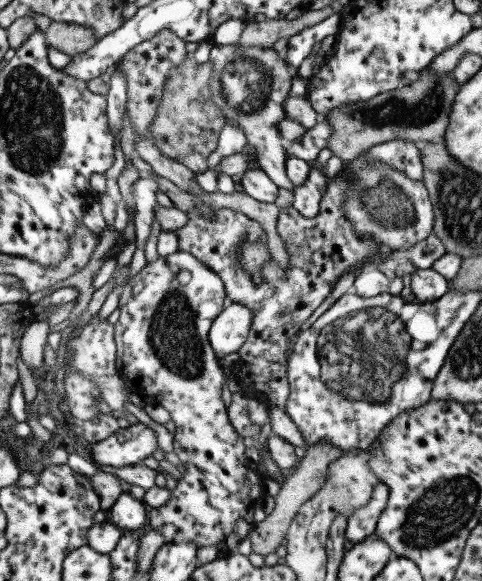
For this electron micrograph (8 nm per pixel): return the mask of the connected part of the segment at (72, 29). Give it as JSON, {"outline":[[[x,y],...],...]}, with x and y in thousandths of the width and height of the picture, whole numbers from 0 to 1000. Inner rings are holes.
{"outline":[[[108,38],[95,48],[93,65],[104,81],[143,96],[174,91],[203,72],[191,50],[133,38]]]}

